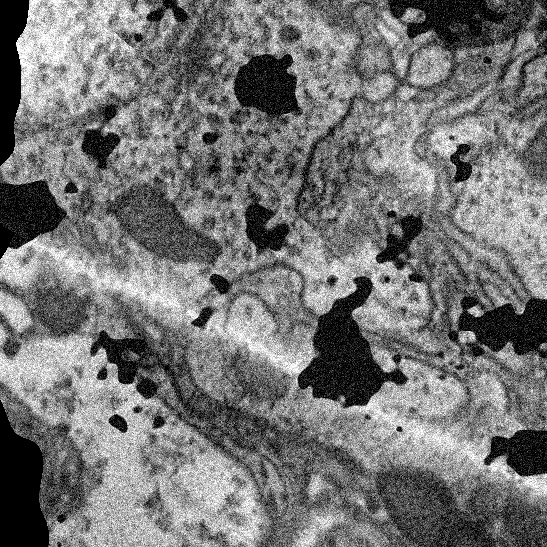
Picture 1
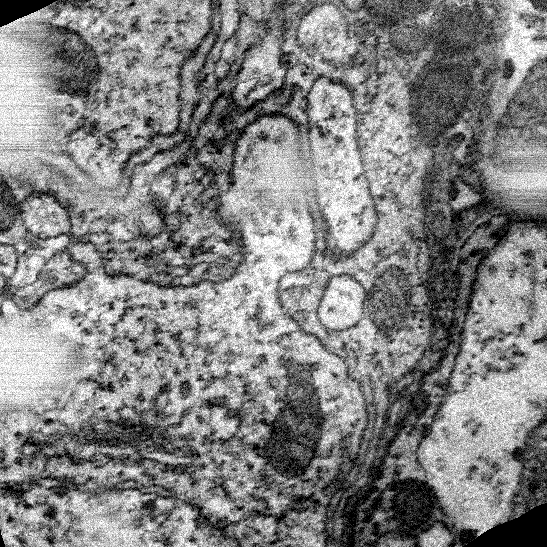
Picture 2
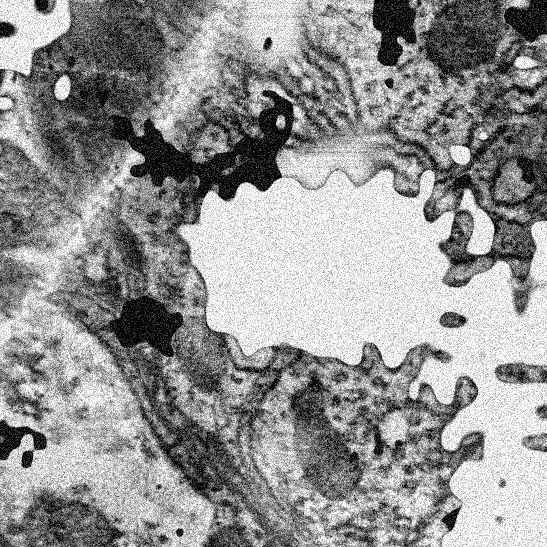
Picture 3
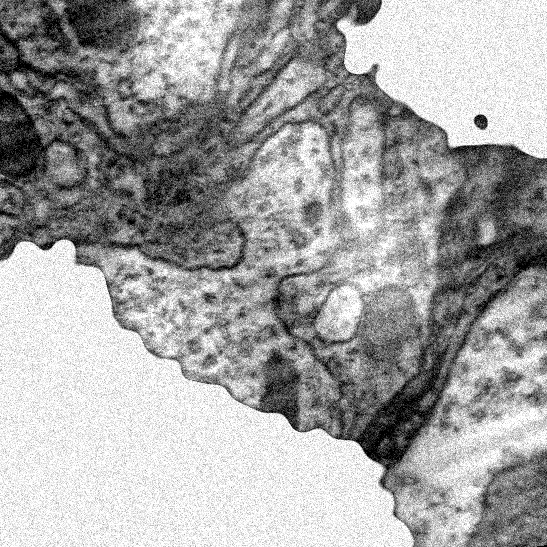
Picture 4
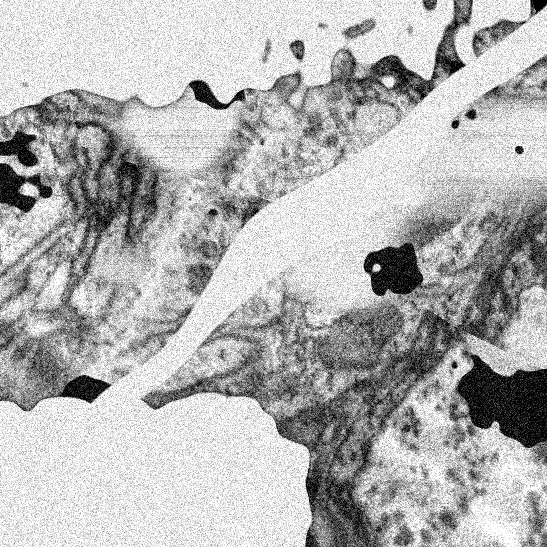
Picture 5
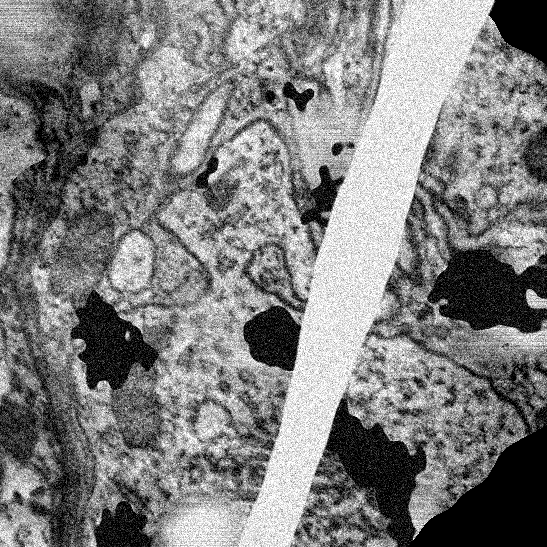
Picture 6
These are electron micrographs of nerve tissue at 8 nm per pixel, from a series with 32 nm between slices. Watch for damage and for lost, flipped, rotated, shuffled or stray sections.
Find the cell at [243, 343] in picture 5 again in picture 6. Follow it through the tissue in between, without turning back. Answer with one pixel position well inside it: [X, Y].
[193, 142]

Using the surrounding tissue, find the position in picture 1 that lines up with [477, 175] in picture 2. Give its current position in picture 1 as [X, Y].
[332, 509]

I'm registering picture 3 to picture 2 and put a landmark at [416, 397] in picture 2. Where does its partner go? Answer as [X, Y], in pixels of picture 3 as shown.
[200, 453]

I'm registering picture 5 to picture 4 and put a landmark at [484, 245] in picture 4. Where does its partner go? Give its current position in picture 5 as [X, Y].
[316, 454]

